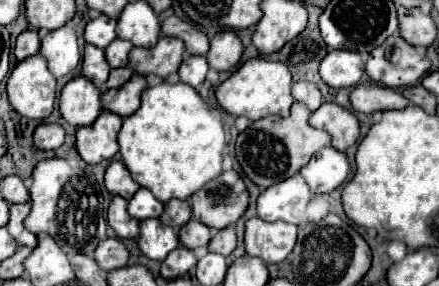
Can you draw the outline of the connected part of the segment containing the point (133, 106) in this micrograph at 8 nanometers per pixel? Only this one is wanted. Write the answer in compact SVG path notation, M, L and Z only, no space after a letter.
M133 74L133 80L129 80L129 84L117 90L107 90L103 94L103 110L111 110L117 112L121 118L127 118L129 114L137 112L145 88L147 78L143 74Z

